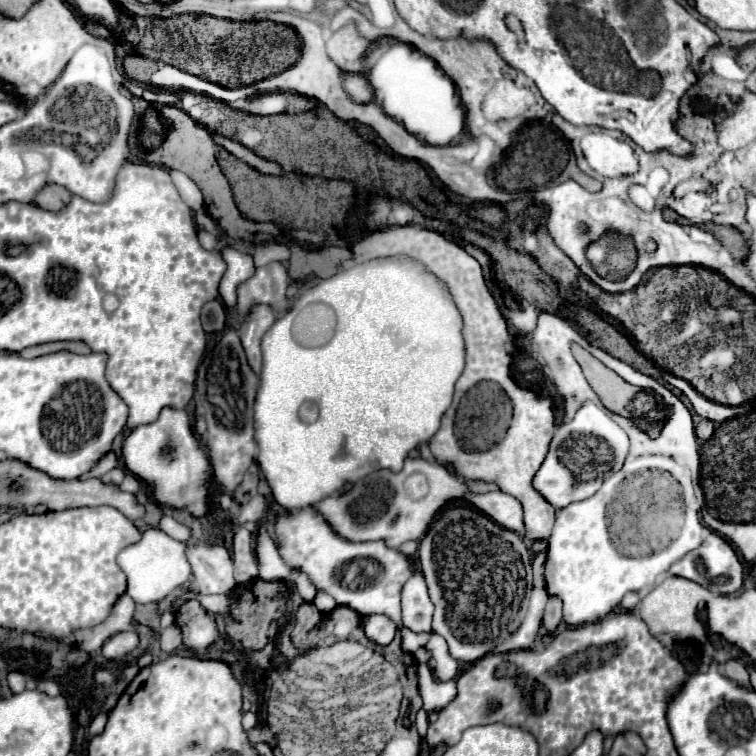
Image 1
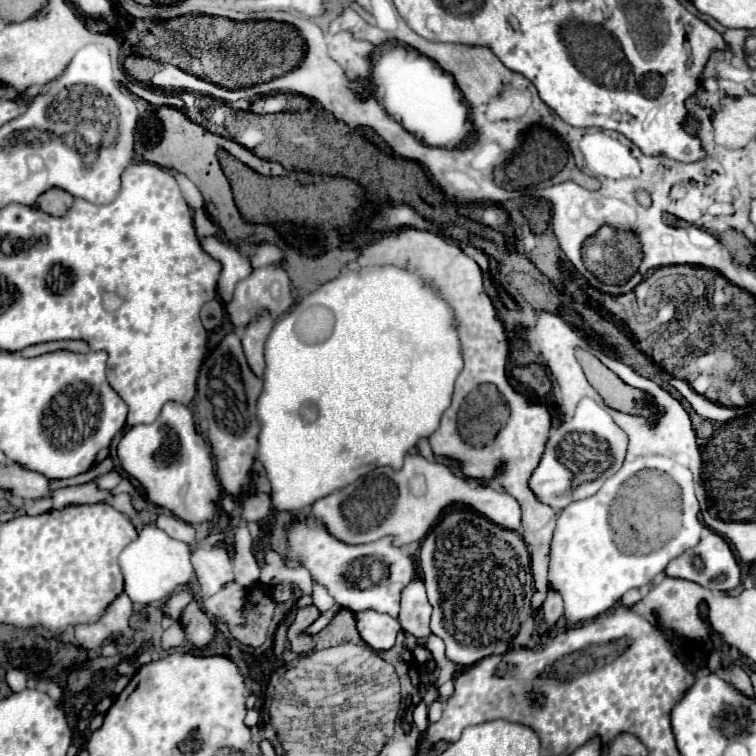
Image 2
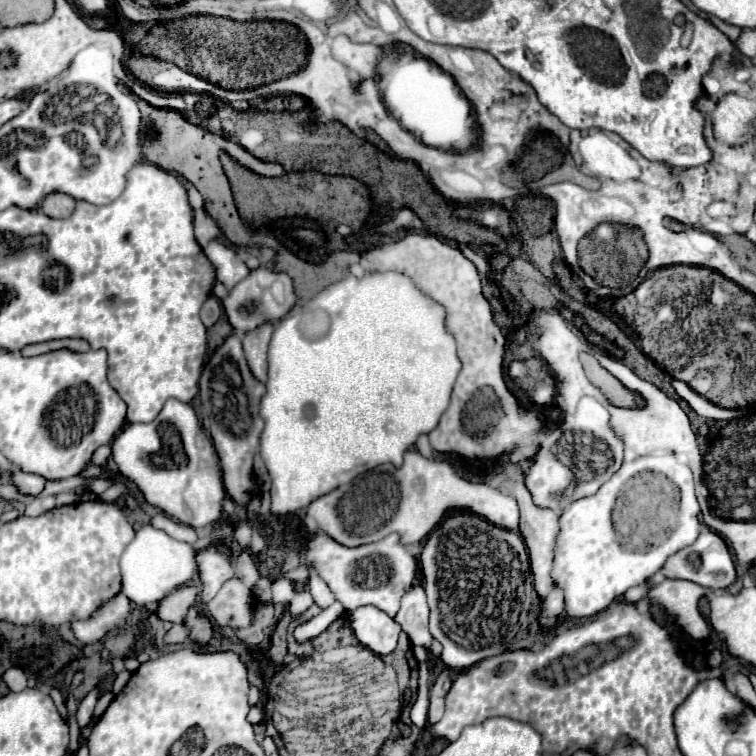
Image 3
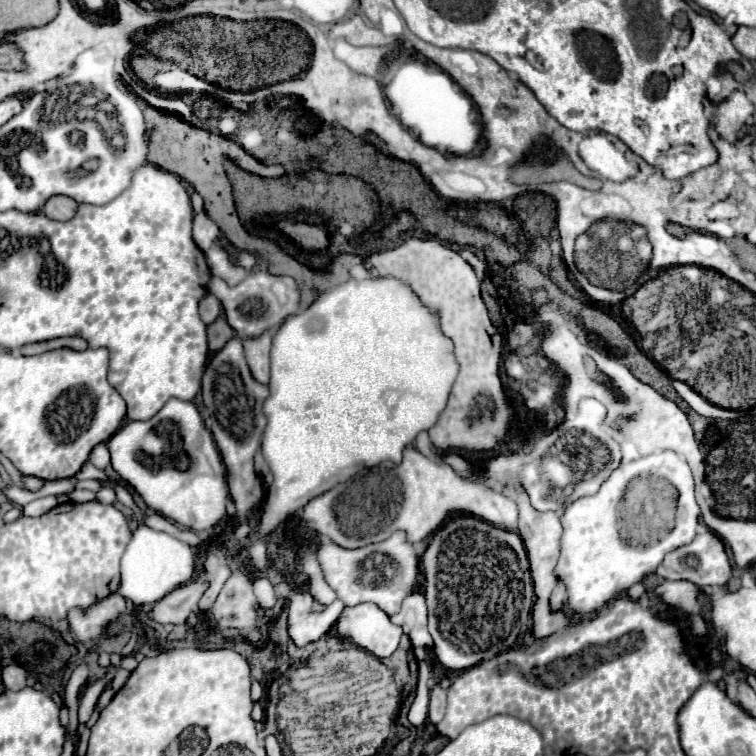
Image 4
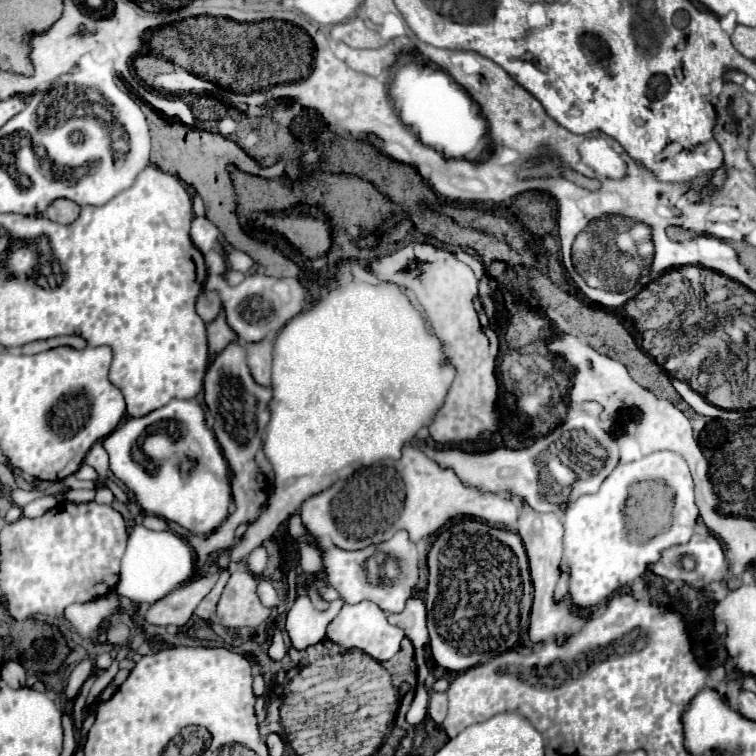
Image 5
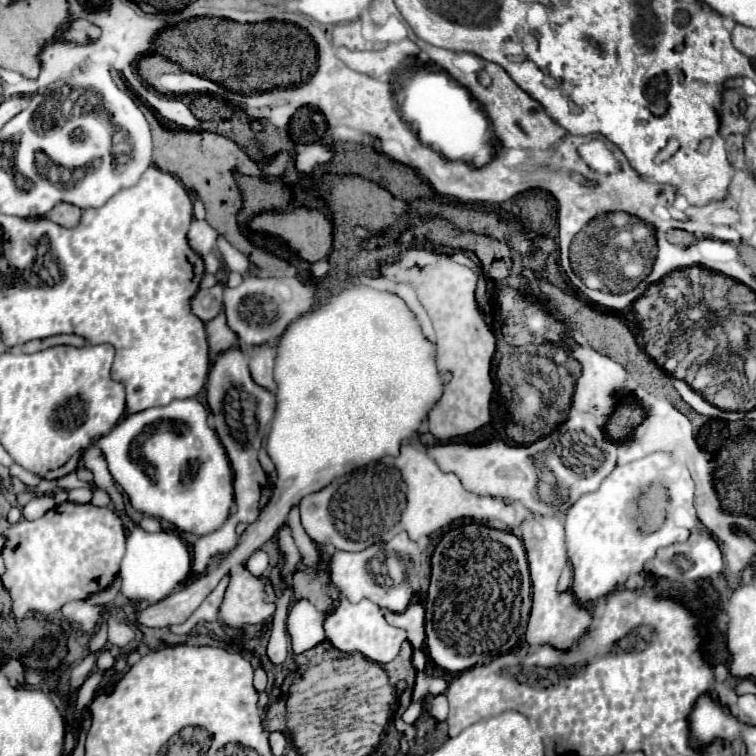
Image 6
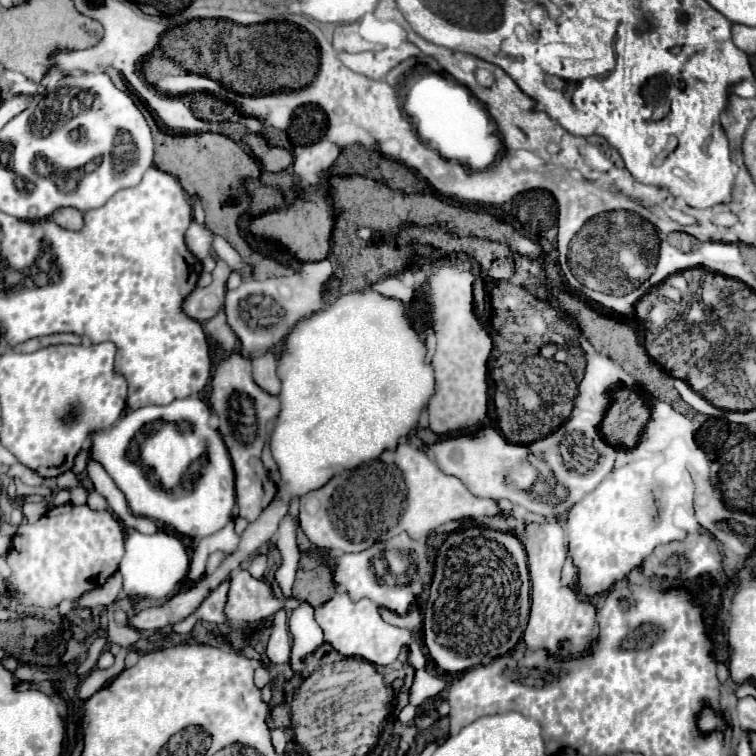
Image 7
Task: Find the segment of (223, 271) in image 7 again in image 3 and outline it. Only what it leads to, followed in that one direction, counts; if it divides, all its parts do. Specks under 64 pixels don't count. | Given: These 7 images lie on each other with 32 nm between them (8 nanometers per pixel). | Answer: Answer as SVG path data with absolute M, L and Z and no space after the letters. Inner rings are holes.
M208 298L206 302L204 302L204 306L202 306L202 310L200 310L200 320L202 320L202 324L206 326L206 328L210 328L210 326L214 326L218 320L222 318L222 304L218 302L218 298Z

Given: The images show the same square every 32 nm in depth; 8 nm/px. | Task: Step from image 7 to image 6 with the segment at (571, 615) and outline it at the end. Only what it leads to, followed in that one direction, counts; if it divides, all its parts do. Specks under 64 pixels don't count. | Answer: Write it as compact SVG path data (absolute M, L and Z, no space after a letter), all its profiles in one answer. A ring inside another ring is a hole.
M530 514L520 522L520 538L528 552L530 576L532 576L532 612L526 630L526 640L530 646L552 644L556 648L568 648L588 630L592 622L592 612L586 606L574 602L570 592L558 592L558 574L566 562L566 542L564 542L564 524L558 516L536 516Z

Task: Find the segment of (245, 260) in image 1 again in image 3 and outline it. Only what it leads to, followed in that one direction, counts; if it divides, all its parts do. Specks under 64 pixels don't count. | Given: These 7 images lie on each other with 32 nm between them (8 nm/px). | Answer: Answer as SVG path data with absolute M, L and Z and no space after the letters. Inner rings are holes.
M210 240L204 252L214 262L218 270L218 280L226 286L226 290L232 290L240 280L244 280L250 274L250 268L244 264L238 252L224 246L218 240Z

